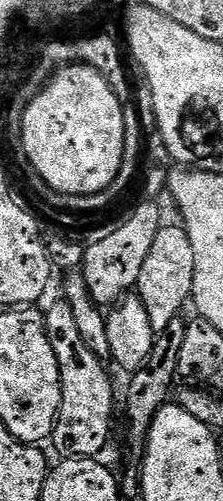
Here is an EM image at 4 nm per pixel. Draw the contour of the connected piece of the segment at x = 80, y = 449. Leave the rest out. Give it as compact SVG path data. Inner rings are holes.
M57 300L50 307L45 307L46 335L52 344L52 352L56 352L56 360L60 368L60 384L62 399L58 409L58 419L54 425L52 443L66 458L98 458L110 438L110 425L114 422L114 382L106 371L107 363L95 356L92 348L84 344L80 331L76 329L76 320L72 316L72 308L65 300Z

